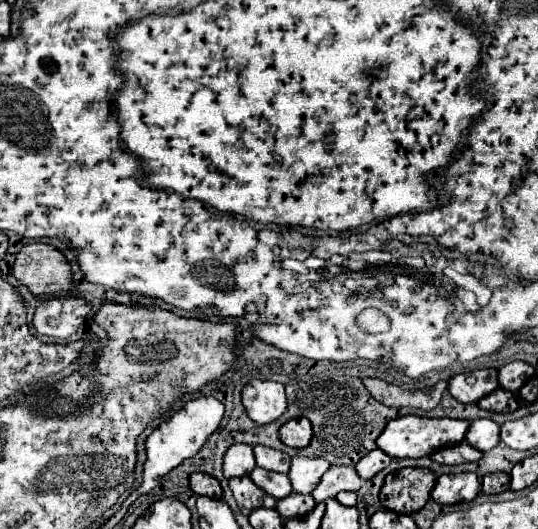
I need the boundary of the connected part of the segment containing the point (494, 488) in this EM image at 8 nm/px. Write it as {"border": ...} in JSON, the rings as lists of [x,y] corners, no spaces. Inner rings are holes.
{"border":[[[504,472],[488,474],[482,478],[482,492],[484,494],[500,494],[510,488],[510,476]]]}

